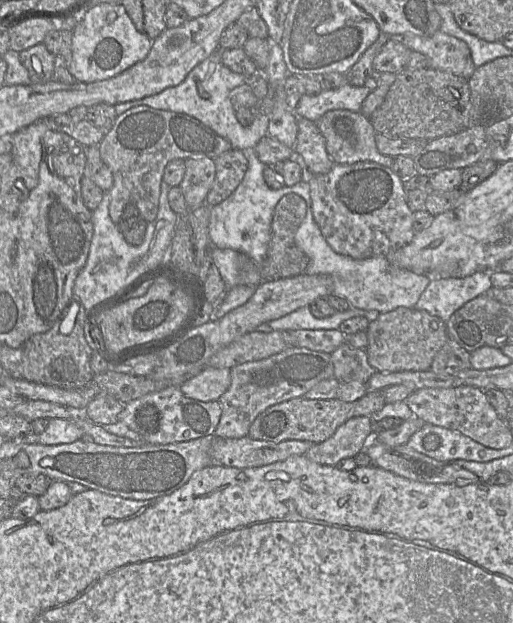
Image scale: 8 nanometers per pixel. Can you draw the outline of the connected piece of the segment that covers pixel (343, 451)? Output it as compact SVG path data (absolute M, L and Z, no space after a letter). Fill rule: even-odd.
M354 417L342 424L330 438L313 445L305 456L319 464L336 466L341 460L354 458L364 451L373 437L372 418Z

